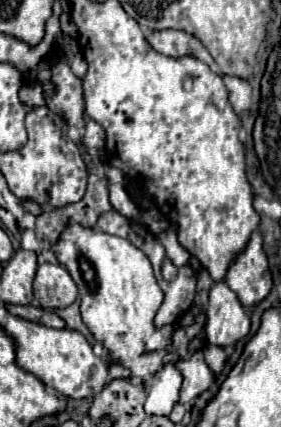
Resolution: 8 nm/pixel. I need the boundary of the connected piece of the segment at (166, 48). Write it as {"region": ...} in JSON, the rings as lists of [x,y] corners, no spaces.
{"region":[[[153,30],[147,36],[147,42],[151,44],[153,50],[165,54],[165,56],[187,56],[193,54],[189,50],[189,42],[191,36],[187,36],[183,30]]]}

